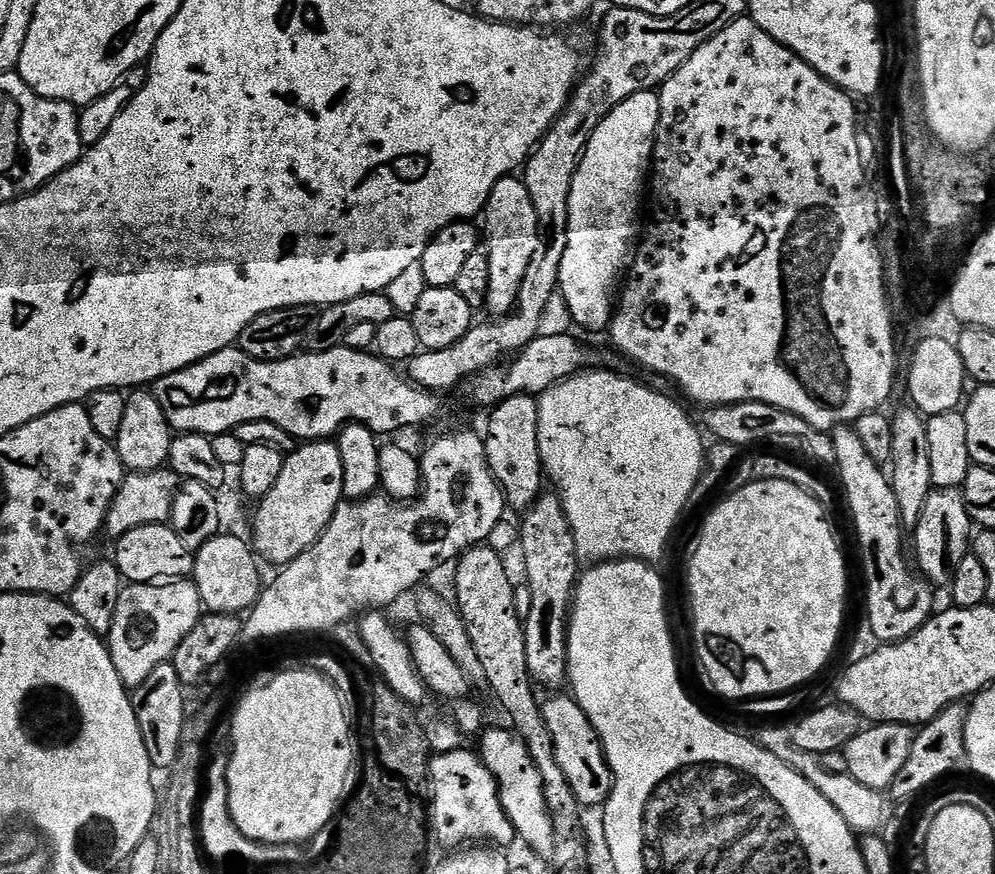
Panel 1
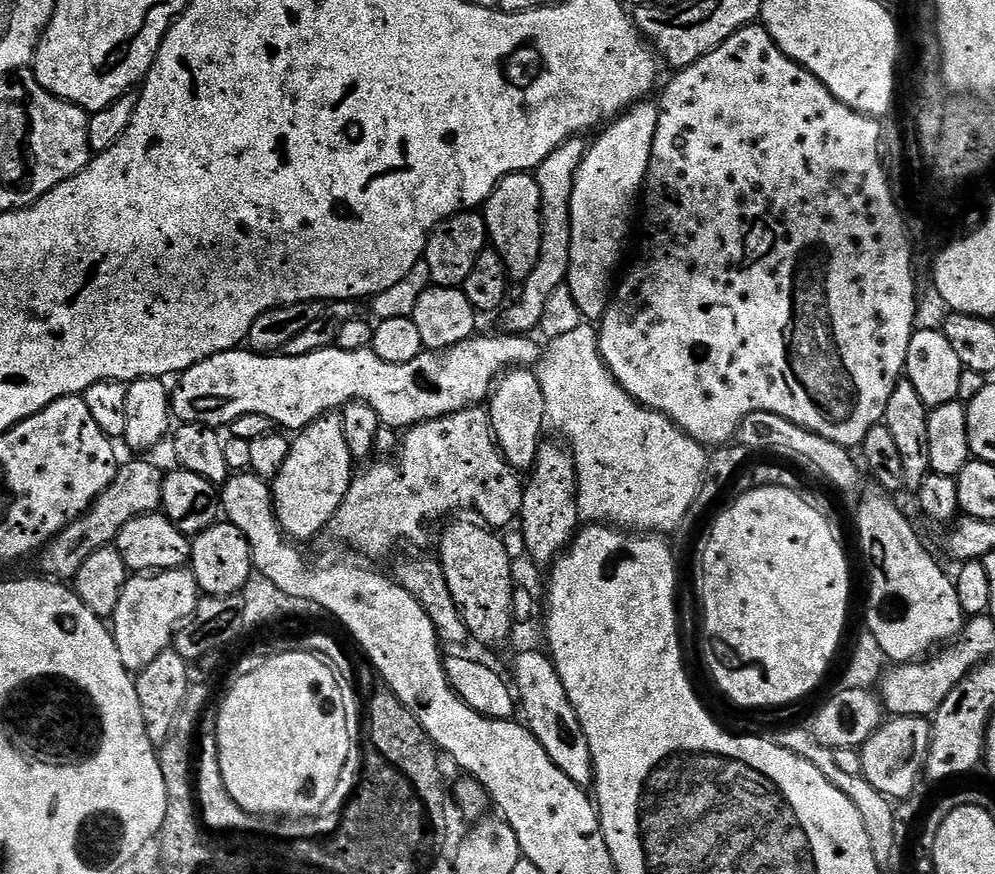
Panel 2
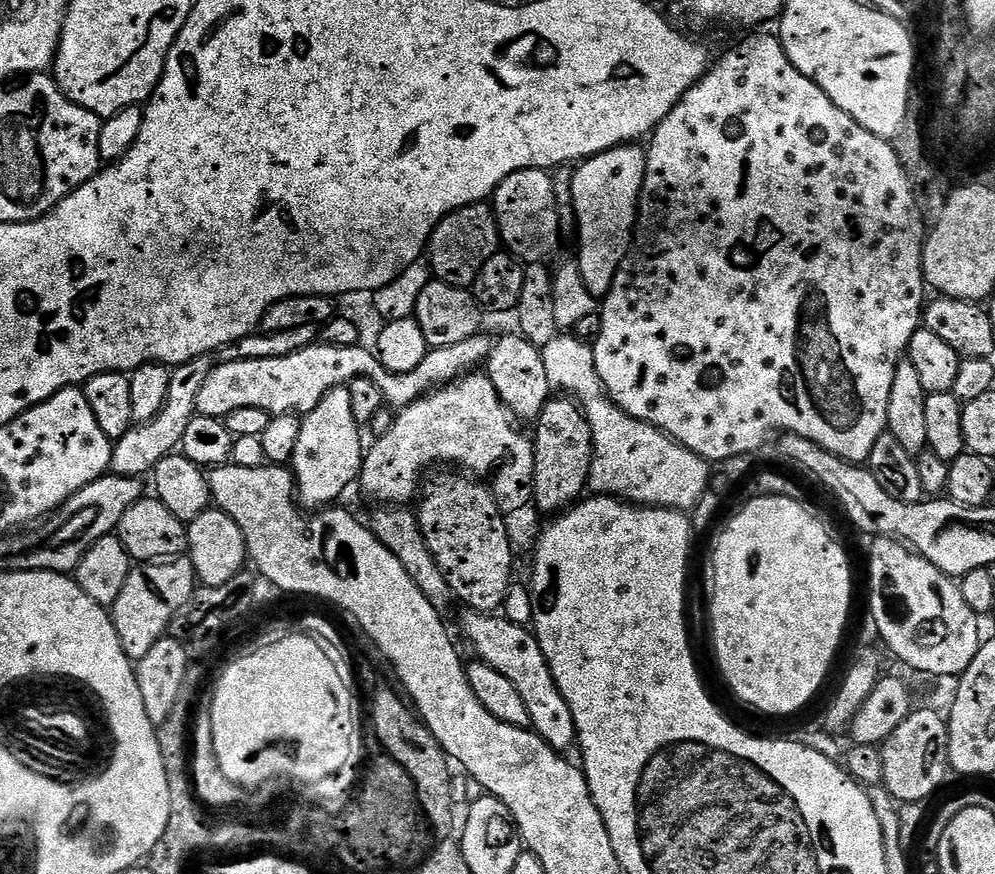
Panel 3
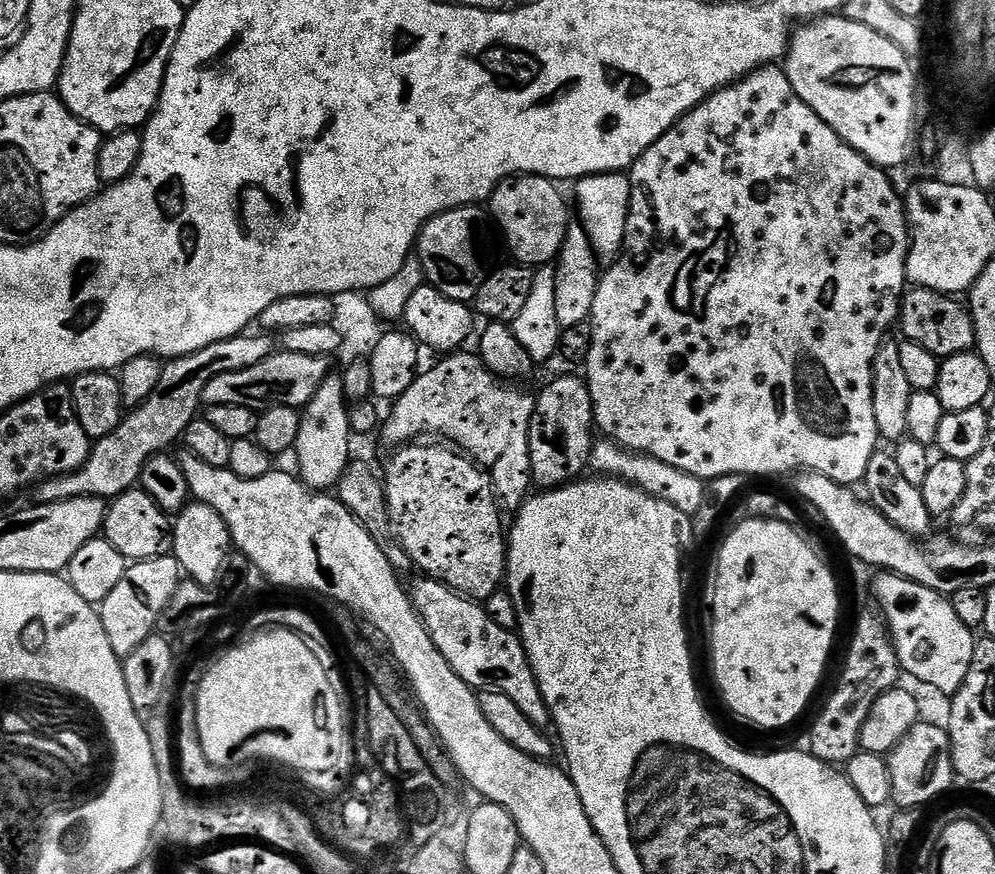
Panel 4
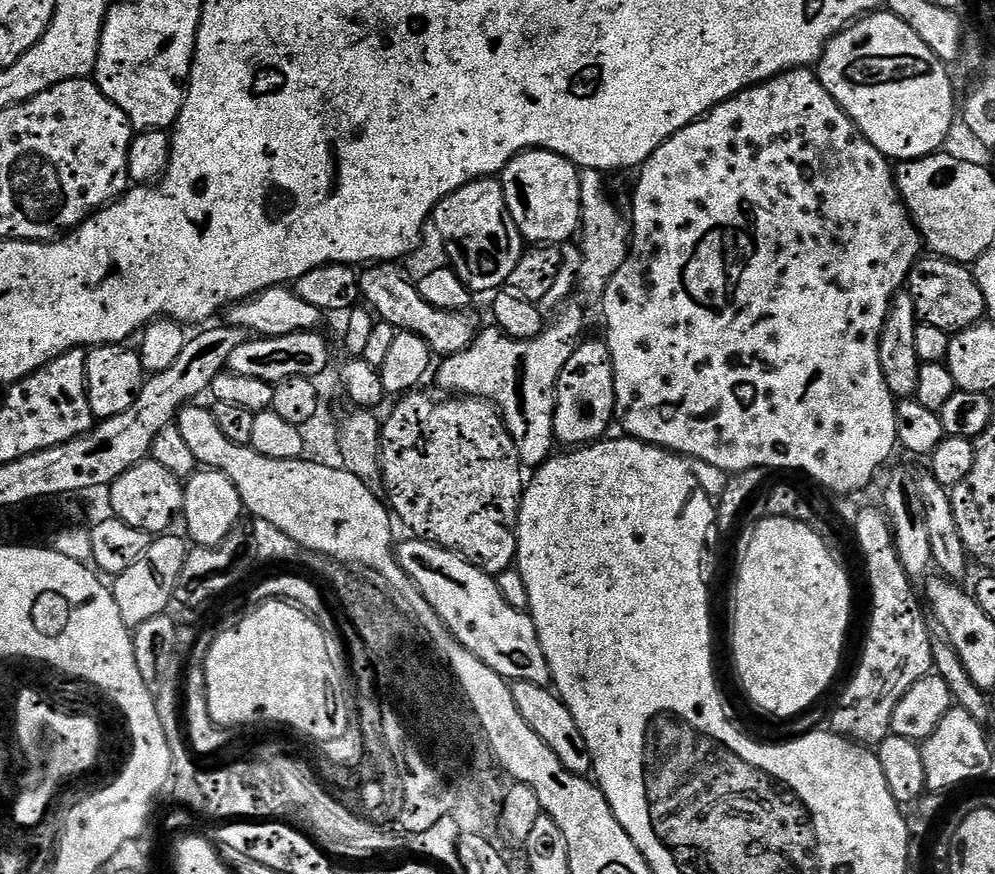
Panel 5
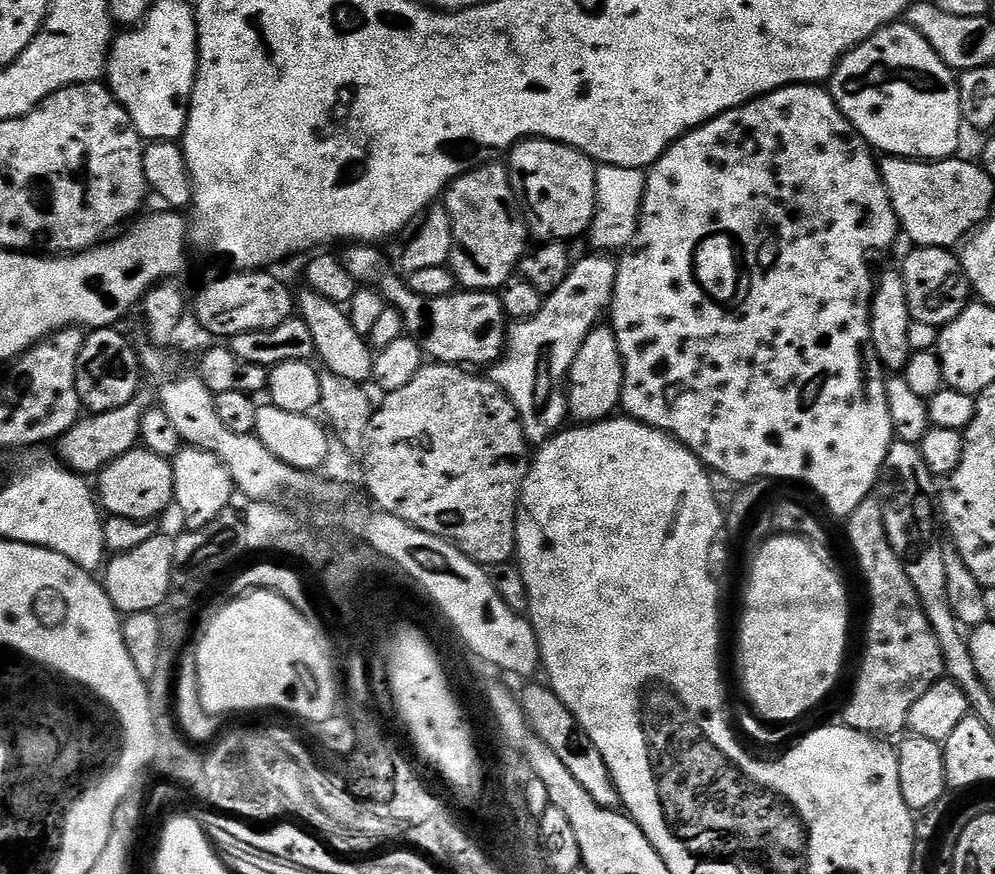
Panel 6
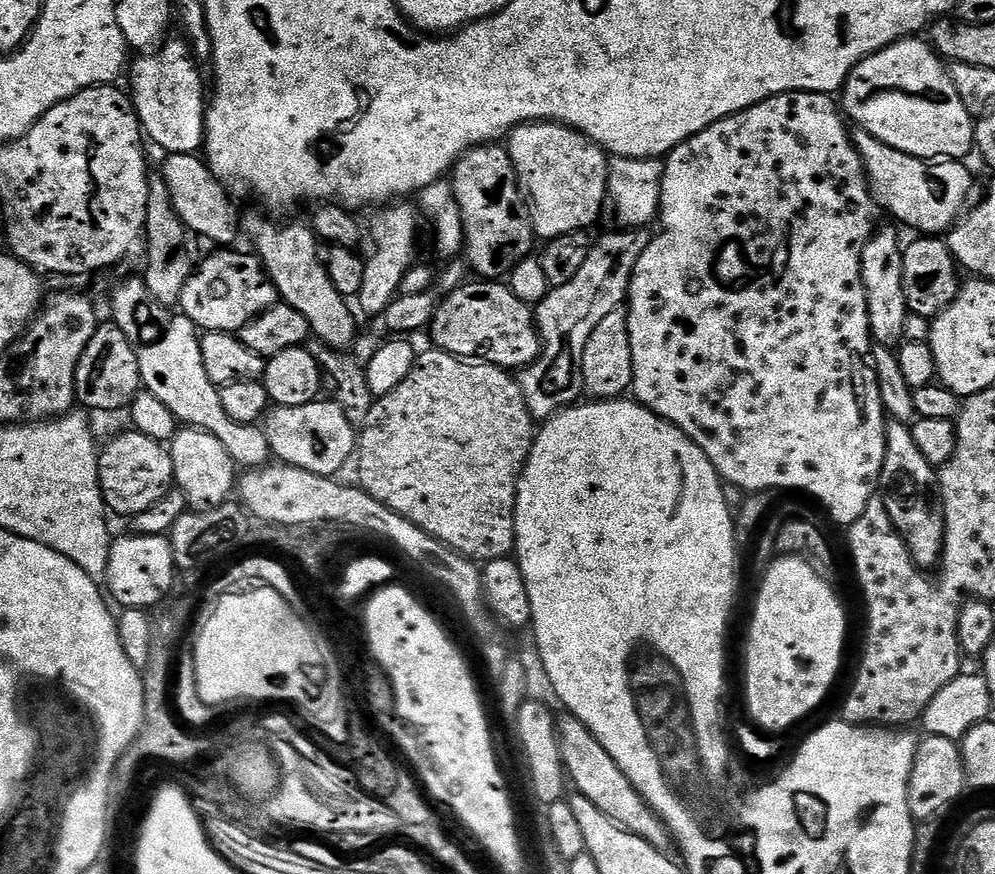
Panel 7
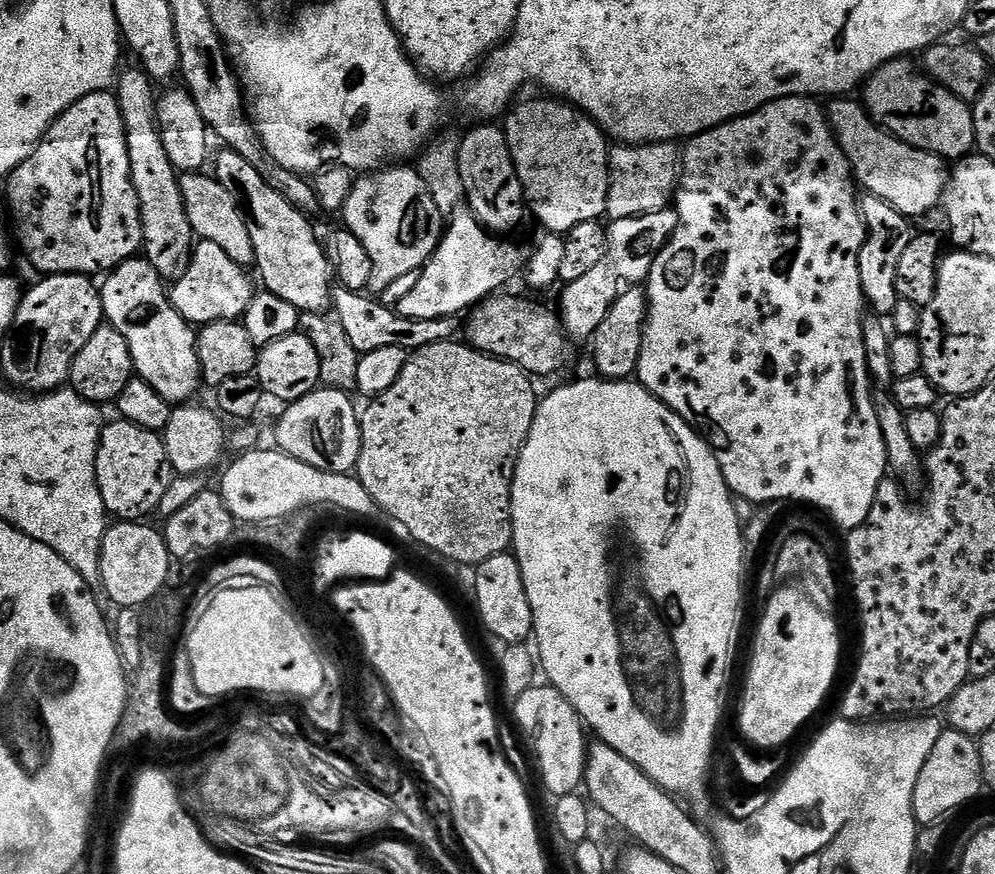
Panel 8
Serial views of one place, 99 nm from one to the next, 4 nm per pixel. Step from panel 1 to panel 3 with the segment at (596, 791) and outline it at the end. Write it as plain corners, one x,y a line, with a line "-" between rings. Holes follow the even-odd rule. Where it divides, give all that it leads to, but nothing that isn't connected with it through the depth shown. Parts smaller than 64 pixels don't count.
480,614
475,619
476,625
472,632
476,637
472,644
480,655
477,657
498,670
502,678
510,678
510,682
514,682
514,690
518,690
518,694
522,694
522,702
526,702
526,710
532,719
531,727
536,735
557,752
567,753
567,748
577,743
574,714
554,682
550,666
544,660
535,635
527,627
511,624
496,614

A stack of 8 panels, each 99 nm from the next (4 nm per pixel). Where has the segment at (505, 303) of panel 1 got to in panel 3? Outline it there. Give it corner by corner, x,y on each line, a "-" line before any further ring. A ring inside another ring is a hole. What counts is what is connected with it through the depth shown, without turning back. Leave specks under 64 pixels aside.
523,168
501,182
490,200
501,245
525,265
547,261
547,256
560,244
560,211
552,181
545,169

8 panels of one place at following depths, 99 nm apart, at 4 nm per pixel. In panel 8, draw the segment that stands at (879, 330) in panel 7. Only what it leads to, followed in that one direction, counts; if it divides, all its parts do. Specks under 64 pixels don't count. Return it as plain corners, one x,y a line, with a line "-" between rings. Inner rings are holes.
867,194
859,197
860,212
864,215
866,235
860,251
860,277
862,290
867,307
881,318
891,317
897,300
900,299
896,283
898,282
898,261
906,246
911,242
914,229
911,228
909,217
903,216
890,202
877,196

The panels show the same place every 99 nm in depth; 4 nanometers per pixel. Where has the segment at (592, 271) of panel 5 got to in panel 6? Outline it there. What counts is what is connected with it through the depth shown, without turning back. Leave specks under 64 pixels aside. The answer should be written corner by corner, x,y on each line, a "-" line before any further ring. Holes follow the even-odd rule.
601,164
596,169
596,213
588,227
586,240
600,254
616,254
631,244
640,221
640,207
648,177
645,169

